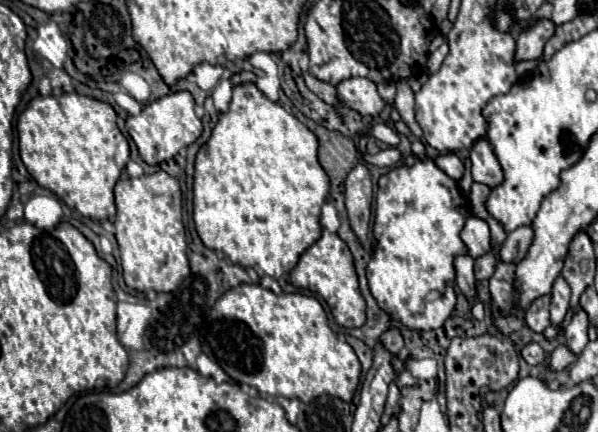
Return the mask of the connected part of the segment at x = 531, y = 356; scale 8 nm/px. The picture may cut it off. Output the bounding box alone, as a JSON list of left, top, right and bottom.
[520,342,544,366]

